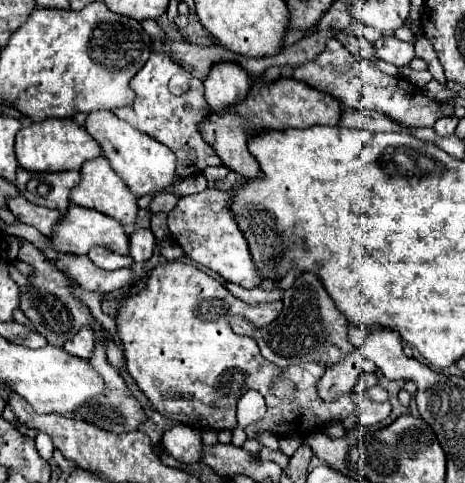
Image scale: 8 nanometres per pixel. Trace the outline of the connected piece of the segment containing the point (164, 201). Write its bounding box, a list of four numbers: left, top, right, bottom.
[150,193,180,213]

